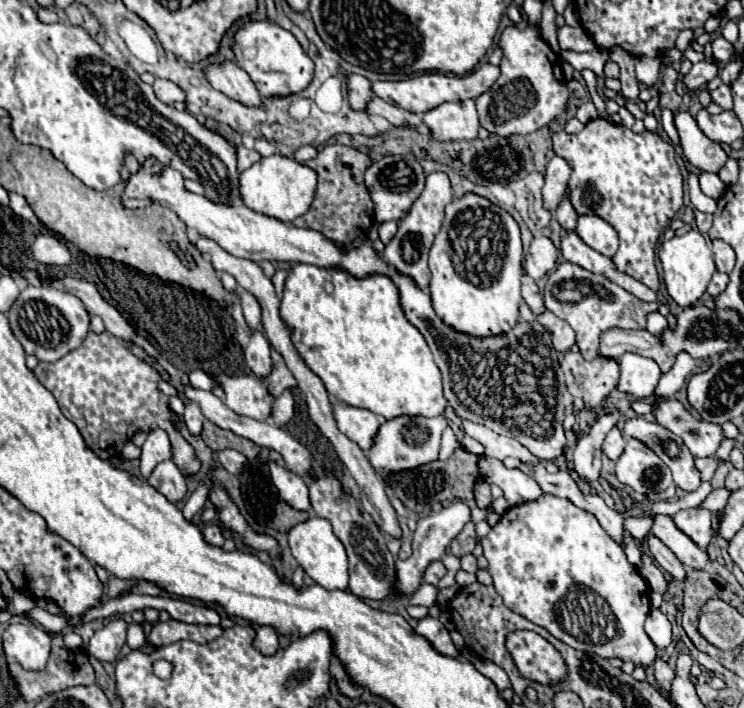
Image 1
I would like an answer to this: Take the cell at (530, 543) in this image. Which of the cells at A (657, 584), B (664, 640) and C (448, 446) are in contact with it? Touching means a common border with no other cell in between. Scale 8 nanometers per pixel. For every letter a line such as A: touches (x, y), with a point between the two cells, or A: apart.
A: touches (644, 581)
B: touches (646, 632)
C: apart

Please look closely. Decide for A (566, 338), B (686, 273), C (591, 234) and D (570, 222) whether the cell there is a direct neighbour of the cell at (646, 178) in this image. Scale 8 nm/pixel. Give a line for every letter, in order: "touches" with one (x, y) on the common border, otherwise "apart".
A: apart
B: touches (656, 247)
C: touches (610, 225)
D: touches (572, 205)

